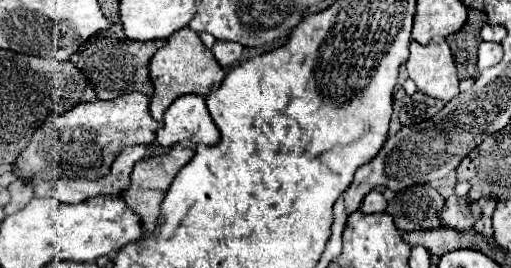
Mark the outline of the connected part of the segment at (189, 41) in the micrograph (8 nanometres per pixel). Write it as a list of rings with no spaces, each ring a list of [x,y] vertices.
[[[183,27],[181,31],[173,33],[173,37],[169,37],[167,43],[153,55],[149,67],[151,67],[149,75],[151,75],[153,87],[155,87],[155,95],[149,103],[149,111],[155,121],[163,121],[163,113],[177,97],[187,95],[187,93],[207,95],[207,93],[211,93],[211,89],[217,89],[225,77],[225,71],[213,59],[211,49],[207,49],[201,43],[199,35],[189,27]]]

